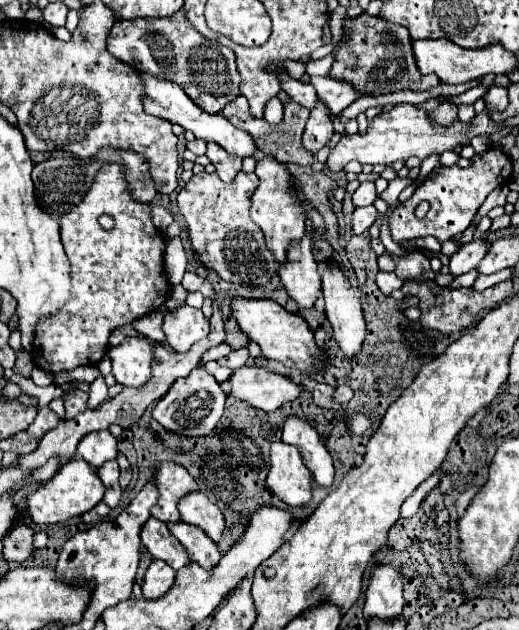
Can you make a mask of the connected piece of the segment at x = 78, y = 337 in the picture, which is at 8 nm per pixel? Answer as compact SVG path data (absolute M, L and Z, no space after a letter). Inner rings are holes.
M119 164L103 166L95 178L93 188L87 192L81 204L75 206L69 216L61 218L61 240L65 246L65 254L71 262L71 294L67 304L63 304L53 316L41 320L41 324L35 328L33 340L35 364L51 374L61 370L73 370L77 366L95 366L109 350L109 334L115 328L131 324L143 314L157 310L169 298L171 290L171 284L163 270L163 234L151 222L151 206L139 204L129 196ZM101 214L109 214L115 218L115 226L111 230L103 230L97 224L97 218Z

